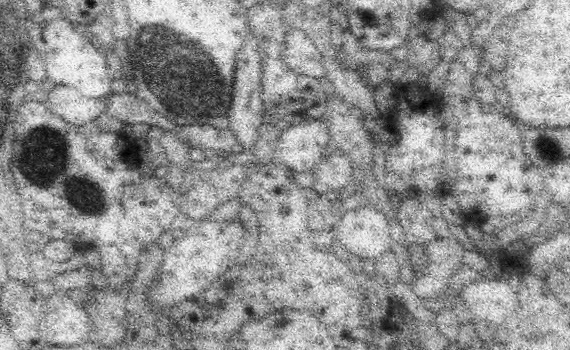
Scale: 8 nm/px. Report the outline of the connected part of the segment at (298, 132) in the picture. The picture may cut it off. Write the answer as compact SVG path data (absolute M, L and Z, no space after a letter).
M305 122L303 126L287 127L281 131L275 145L275 159L289 169L305 173L327 153L331 144L325 122Z

